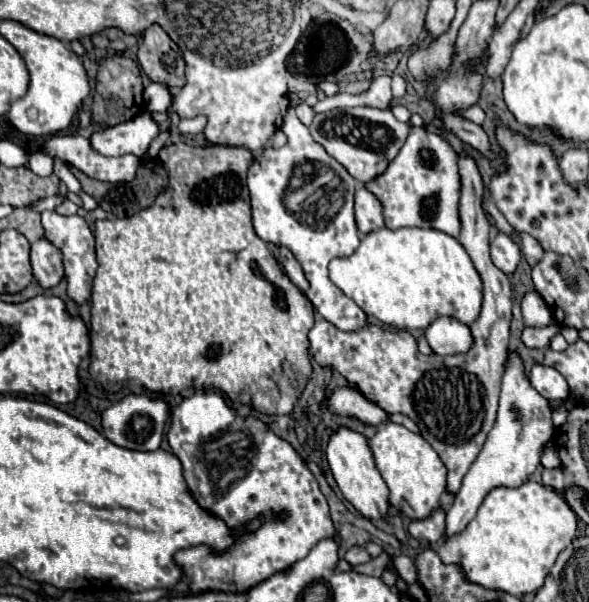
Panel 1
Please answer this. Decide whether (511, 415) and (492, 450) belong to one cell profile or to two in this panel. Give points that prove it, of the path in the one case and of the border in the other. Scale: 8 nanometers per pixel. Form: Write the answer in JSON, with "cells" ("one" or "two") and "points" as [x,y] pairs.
{"cells":"one","points":[[505,428]]}

